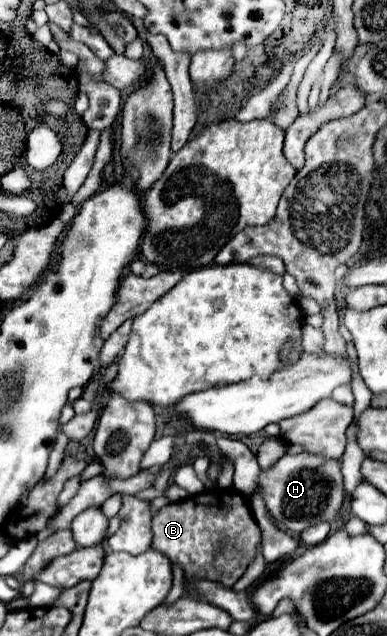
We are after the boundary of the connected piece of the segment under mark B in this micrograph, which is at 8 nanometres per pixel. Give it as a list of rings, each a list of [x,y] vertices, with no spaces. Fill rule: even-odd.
[[[211,487],[191,495],[189,499],[183,499],[181,503],[169,503],[155,513],[151,527],[151,549],[161,551],[173,565],[183,569],[183,595],[191,599],[203,597],[189,587],[189,579],[209,579],[225,587],[233,587],[233,583],[255,559],[257,545],[261,543],[261,529],[253,519],[249,501],[237,489]]]

